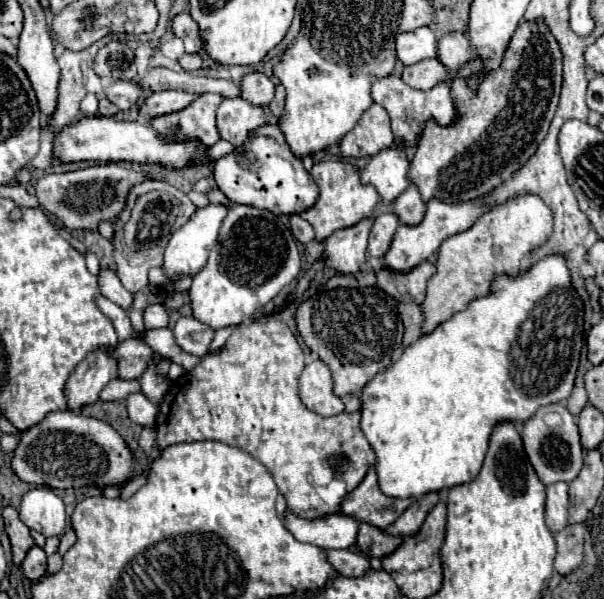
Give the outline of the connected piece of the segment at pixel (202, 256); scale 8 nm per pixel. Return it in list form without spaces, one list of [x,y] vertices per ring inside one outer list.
[[[208,204],[208,206],[196,208],[196,212],[188,218],[188,222],[170,236],[170,242],[164,254],[164,264],[162,264],[162,270],[170,280],[180,280],[188,274],[196,274],[206,264],[206,258],[218,240],[220,224],[226,214],[228,214],[228,206],[224,204]]]

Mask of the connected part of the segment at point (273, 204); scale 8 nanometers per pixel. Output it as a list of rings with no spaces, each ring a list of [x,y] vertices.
[[[264,124],[254,130],[236,152],[222,156],[214,164],[214,180],[230,202],[270,210],[272,214],[300,214],[318,200],[318,184],[304,170],[302,160],[292,154],[282,130]]]

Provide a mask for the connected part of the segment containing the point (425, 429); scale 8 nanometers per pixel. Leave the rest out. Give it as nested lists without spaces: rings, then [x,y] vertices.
[[[548,254],[516,276],[494,276],[488,296],[472,300],[466,310],[410,344],[398,362],[376,374],[362,390],[362,432],[376,452],[382,492],[410,498],[474,480],[496,424],[524,424],[540,406],[562,402],[572,394],[582,344],[584,304],[572,286],[564,254]]]

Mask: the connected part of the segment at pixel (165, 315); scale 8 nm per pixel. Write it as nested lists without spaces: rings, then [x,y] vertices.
[[[152,304],[144,310],[146,328],[166,328],[170,324],[170,312],[164,304]]]

